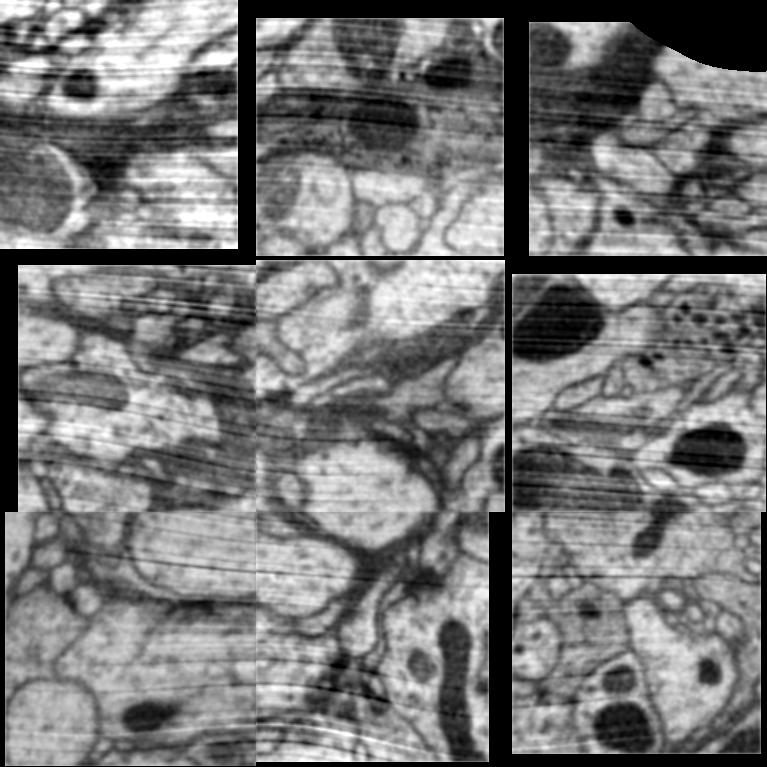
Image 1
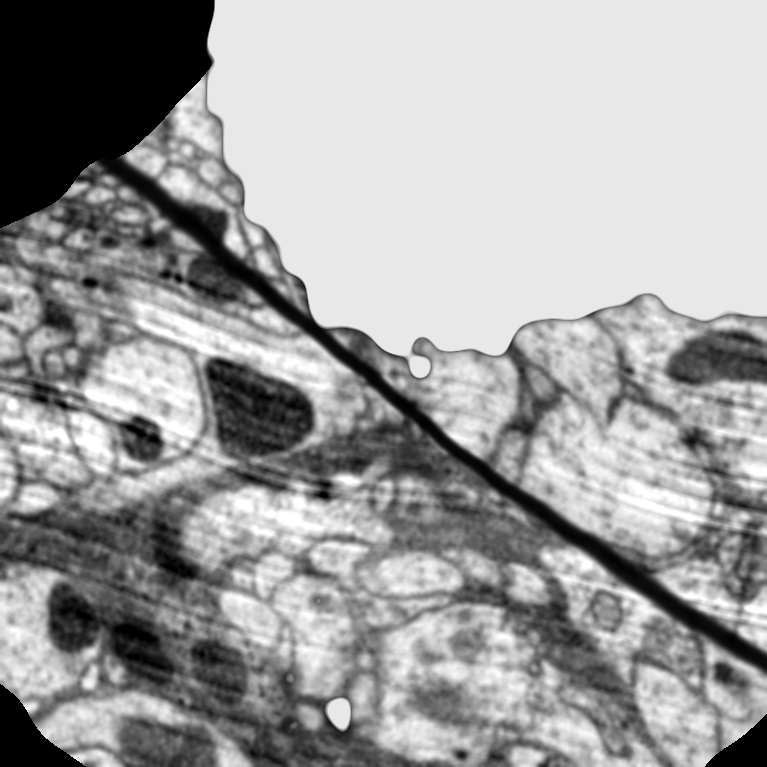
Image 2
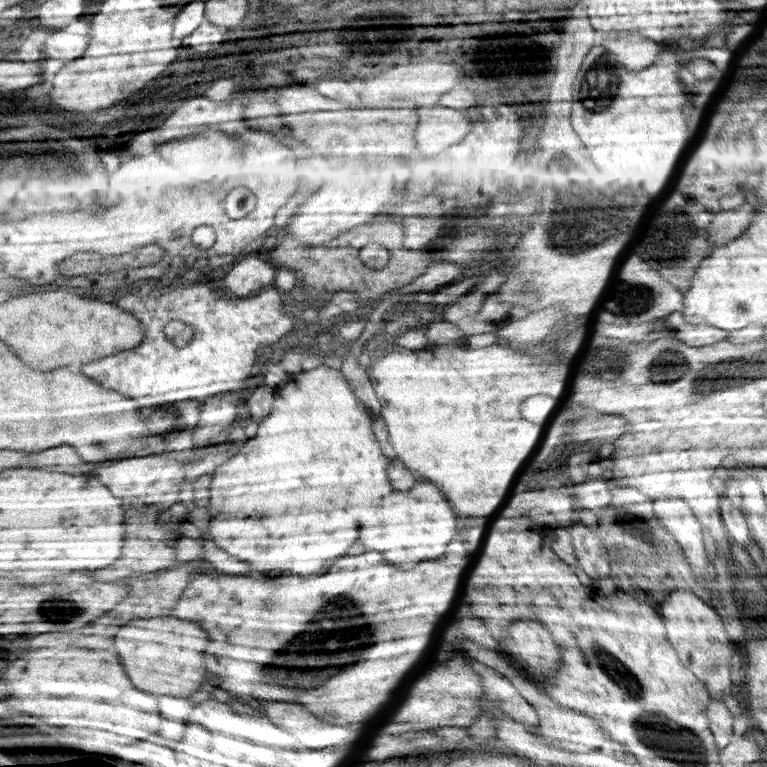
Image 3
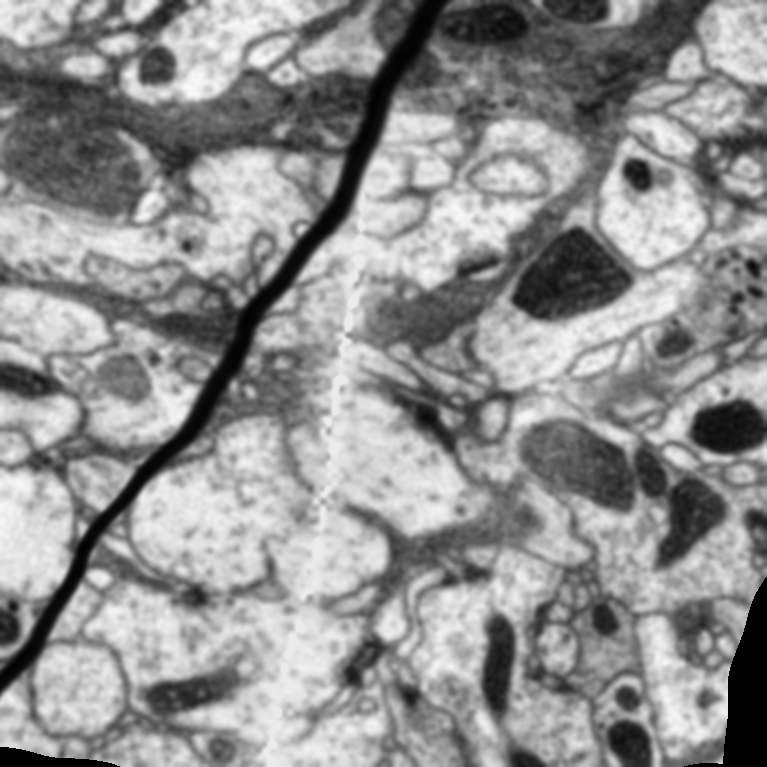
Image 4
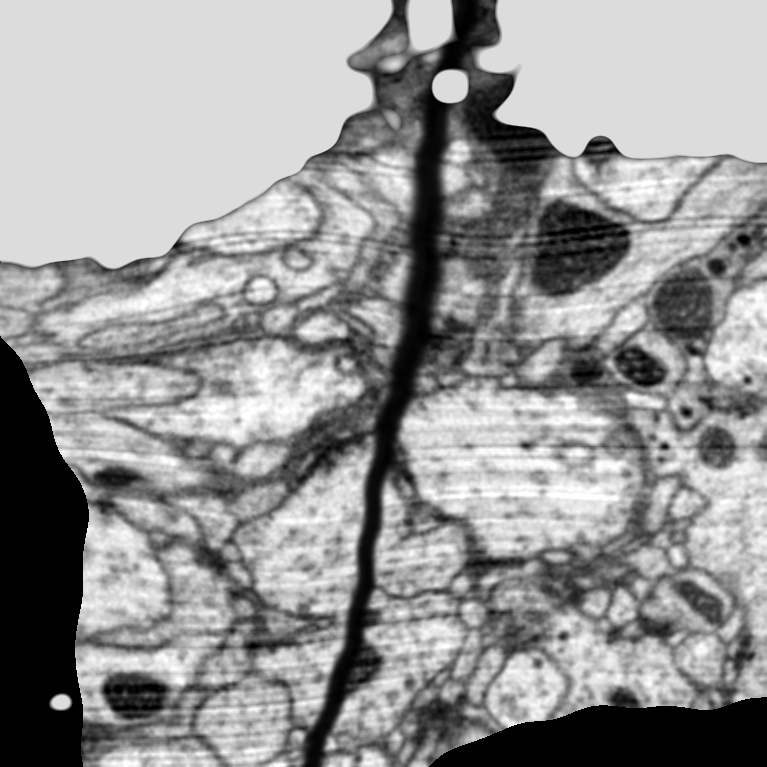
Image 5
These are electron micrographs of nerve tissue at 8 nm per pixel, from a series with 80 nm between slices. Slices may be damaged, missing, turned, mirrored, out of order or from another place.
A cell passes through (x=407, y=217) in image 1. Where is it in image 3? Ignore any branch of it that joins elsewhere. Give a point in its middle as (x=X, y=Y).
(x=438, y=128)

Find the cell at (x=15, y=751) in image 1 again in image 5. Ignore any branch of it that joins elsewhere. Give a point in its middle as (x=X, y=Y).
(x=251, y=723)

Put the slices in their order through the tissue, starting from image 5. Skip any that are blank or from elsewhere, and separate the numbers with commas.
5, 3, 2, 4, 1

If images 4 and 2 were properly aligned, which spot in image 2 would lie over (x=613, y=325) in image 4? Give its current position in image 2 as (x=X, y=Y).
(x=249, y=340)

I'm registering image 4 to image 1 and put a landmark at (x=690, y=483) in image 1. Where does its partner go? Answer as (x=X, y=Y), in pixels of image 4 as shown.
(x=713, y=463)

